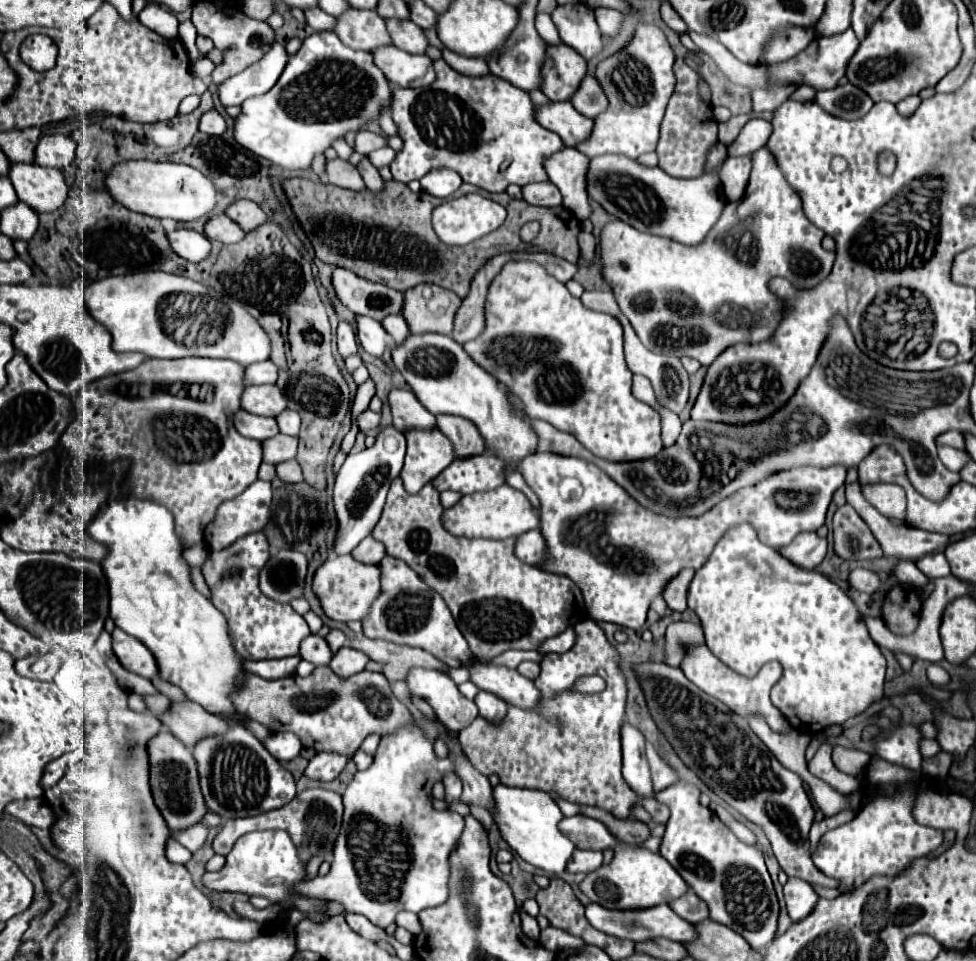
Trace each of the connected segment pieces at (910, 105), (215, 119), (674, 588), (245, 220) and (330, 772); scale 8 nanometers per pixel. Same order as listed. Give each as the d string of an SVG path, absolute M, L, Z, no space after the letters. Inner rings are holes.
M908 96L906 100L902 100L902 102L896 104L896 110L898 110L902 116L910 116L910 114L918 108L918 104L920 104L920 98L918 98L918 96Z
M210 110L200 120L200 132L206 132L210 136L222 136L226 132L226 120L216 110Z
M682 570L666 586L662 598L666 600L670 610L674 610L674 612L684 612L686 610L686 594L688 594L688 584L690 584L692 576L694 576L694 570Z
M238 200L234 202L226 214L240 224L240 228L244 232L252 232L254 228L258 228L260 224L268 222L268 216L264 214L264 210L256 204L256 202L250 202L250 200Z
M318 752L310 760L310 764L304 770L304 774L314 778L314 780L328 782L328 780L334 780L344 770L346 762L348 762L348 756L344 756L344 754L338 754L338 752Z

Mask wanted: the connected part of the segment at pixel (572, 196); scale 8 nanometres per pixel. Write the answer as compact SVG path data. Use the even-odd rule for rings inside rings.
M566 148L566 152L558 152L558 156L552 156L546 162L550 182L554 182L562 192L564 208L568 208L578 220L588 220L592 216L592 206L584 188L590 158L574 148Z

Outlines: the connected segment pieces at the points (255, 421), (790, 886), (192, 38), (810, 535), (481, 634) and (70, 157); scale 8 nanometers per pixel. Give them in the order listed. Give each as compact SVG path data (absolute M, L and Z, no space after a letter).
M238 410L238 416L234 416L234 426L238 432L242 432L242 436L254 438L258 442L264 442L280 432L276 418L248 414L246 410Z
M788 878L788 882L784 884L786 910L788 910L788 916L792 918L792 922L800 922L806 916L810 916L818 898L820 896L814 892L814 888L802 880Z
M188 20L188 22L182 22L180 28L178 28L178 32L180 32L180 40L182 40L184 48L188 50L190 60L192 60L192 62L200 60L200 52L198 52L198 48L196 48L196 28L194 28L194 24L192 24L190 20Z
M802 532L790 546L782 548L782 554L798 566L816 568L826 556L826 538L820 538L816 532Z
M394 478L372 536L386 546L390 556L404 560L446 600L476 660L488 662L510 648L538 650L544 640L588 618L576 584L568 576L522 562L514 554L516 536L506 540L454 536L444 528L442 514L440 492L432 482L418 494L408 494L402 480Z
M42 136L36 148L36 164L56 170L66 170L76 158L76 142L70 136Z

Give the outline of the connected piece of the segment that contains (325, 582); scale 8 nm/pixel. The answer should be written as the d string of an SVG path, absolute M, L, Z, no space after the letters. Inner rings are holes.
M352 554L342 556L328 556L328 560L316 570L312 588L314 594L320 598L322 610L328 618L338 622L350 622L350 620L362 620L368 616L372 602L380 594L380 568L378 564L362 564L352 558Z

